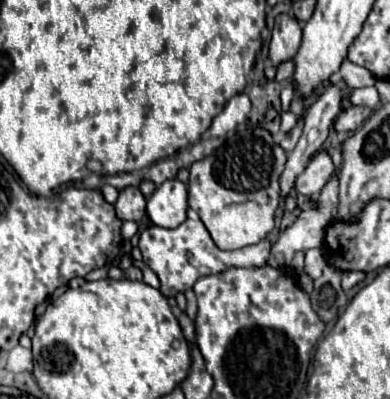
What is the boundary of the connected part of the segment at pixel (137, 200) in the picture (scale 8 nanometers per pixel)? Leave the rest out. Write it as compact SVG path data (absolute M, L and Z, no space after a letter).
M128 186L128 188L124 188L120 192L118 202L116 202L114 208L116 208L116 216L120 220L140 222L146 216L146 198L144 198L144 194L138 188Z

